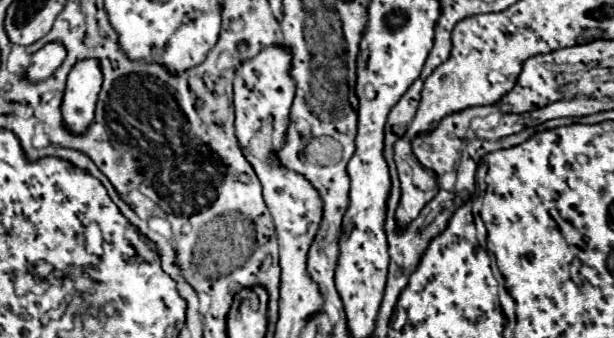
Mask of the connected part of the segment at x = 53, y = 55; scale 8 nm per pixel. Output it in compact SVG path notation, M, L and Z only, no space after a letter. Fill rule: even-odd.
M50 41L46 43L42 49L38 49L32 59L30 59L30 65L26 69L28 73L28 79L32 81L40 81L40 79L46 79L50 77L60 65L62 61L66 59L66 47L60 43L60 41Z

